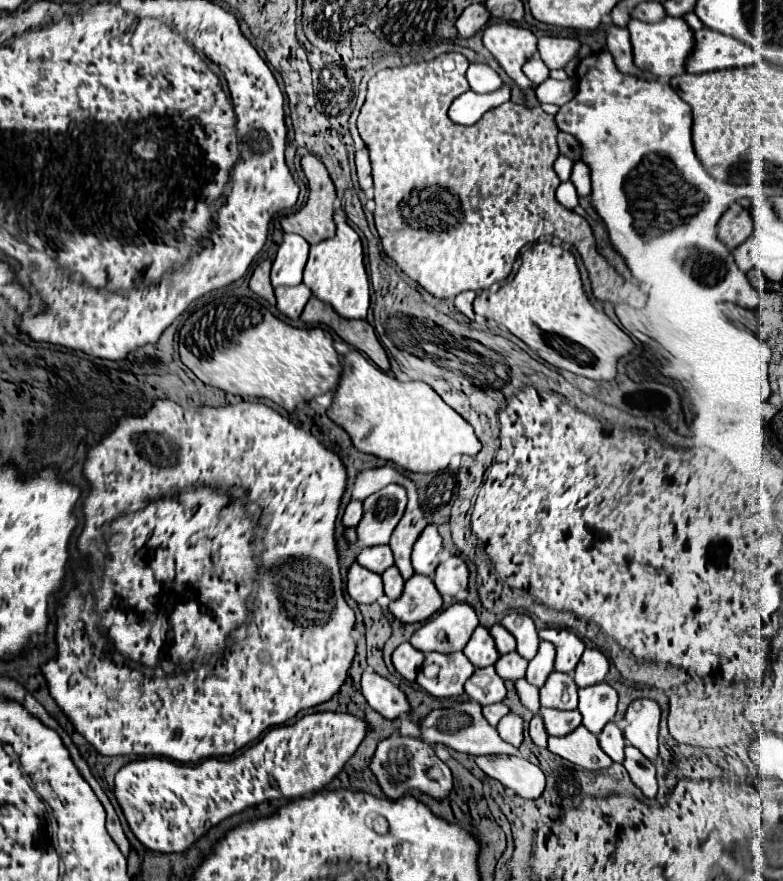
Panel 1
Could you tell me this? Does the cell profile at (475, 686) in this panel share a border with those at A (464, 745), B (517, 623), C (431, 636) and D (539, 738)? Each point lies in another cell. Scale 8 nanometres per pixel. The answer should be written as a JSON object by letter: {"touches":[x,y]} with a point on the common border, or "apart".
{"A":{"touches":[474,700]},"B":"apart","C":"apart","D":"apart"}

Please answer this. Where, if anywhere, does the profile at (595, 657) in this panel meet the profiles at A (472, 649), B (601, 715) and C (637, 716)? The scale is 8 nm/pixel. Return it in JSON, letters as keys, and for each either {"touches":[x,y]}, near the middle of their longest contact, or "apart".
{"A":"apart","B":{"touches":[592,684]},"C":"apart"}

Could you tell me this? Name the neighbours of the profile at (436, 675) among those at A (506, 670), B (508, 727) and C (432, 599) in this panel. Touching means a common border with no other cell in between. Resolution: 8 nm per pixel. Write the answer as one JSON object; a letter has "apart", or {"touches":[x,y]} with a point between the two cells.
{"A":"apart","B":"apart","C":"apart"}

